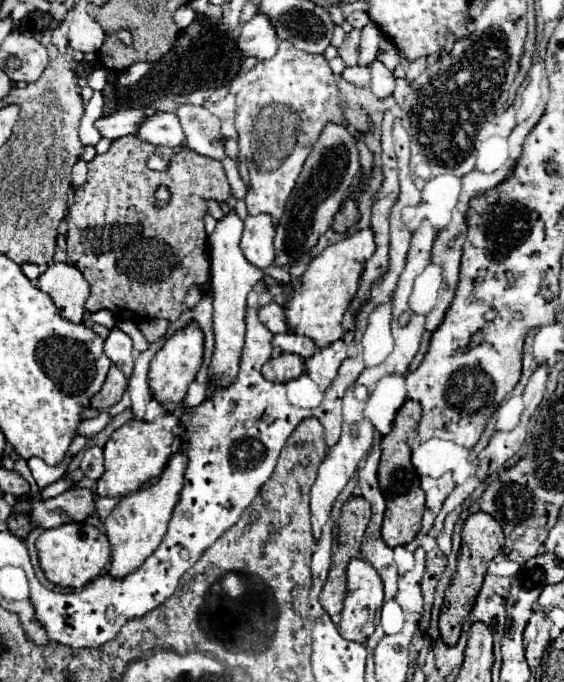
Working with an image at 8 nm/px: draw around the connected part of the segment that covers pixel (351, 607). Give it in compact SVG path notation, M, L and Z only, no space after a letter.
M353 558L347 566L347 598L345 598L345 606L343 606L343 614L341 614L341 622L339 622L339 634L345 640L353 640L353 642L365 642L373 630L375 630L375 614L377 610L383 606L383 598L385 598L385 590L383 590L383 580L377 574L377 570L367 564L361 558Z

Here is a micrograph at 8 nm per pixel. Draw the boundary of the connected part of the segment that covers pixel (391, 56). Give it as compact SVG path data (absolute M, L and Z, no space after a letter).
M391 48L391 50L385 53L378 54L377 60L384 63L389 70L395 70L395 66L401 62L401 54L399 54L397 48Z

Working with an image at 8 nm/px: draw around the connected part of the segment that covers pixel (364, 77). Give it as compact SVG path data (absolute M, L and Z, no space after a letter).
M351 66L345 68L345 72L341 74L343 80L359 86L359 88L367 88L369 80L371 80L371 66Z

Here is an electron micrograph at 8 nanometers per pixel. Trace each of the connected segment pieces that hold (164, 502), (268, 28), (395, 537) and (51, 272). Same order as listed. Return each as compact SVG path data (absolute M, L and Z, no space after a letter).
M179 450L171 456L169 464L165 466L163 474L155 484L141 488L129 496L123 496L109 514L109 518L103 522L103 530L111 542L111 568L109 568L111 576L117 578L127 576L135 568L139 568L147 556L151 556L157 550L157 546L167 534L171 514L179 502L185 468L187 468L187 454Z
M257 14L245 26L241 26L237 46L243 56L255 56L259 60L267 60L275 56L279 42L281 38L277 36L275 26L271 26L267 14Z
M407 400L401 406L401 410L397 412L391 434L387 434L381 440L383 454L381 454L381 464L379 464L379 484L381 484L385 500L387 500L381 536L383 536L385 544L391 548L409 544L421 530L421 518L423 518L423 510L425 510L425 494L419 486L419 476L411 464L411 448L409 447L409 434L417 430L419 418L421 418L419 402Z
M53 262L37 278L37 286L51 296L63 318L79 324L85 312L85 300L89 298L89 284L81 270L67 262Z

